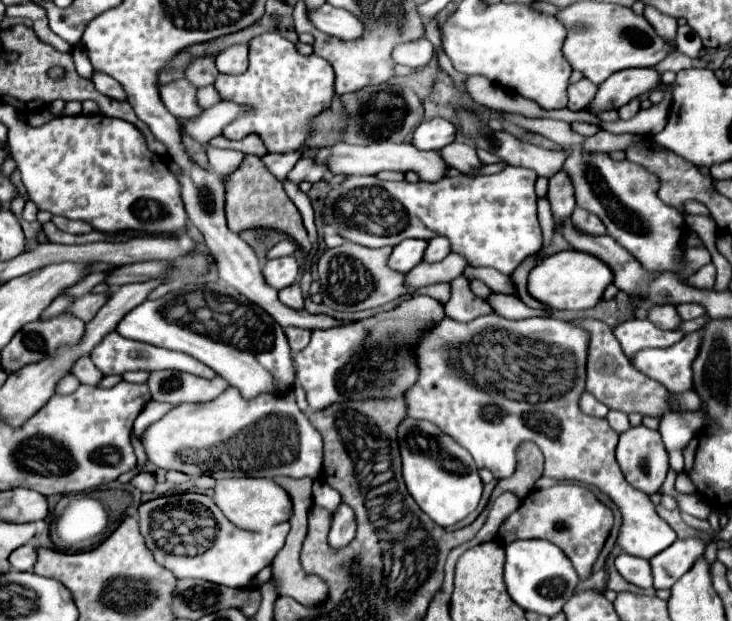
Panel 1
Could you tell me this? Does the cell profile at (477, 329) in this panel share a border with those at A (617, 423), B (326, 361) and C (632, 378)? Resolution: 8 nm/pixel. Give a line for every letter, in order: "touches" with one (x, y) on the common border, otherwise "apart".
A: touches (611, 427)
B: touches (413, 354)
C: touches (587, 350)

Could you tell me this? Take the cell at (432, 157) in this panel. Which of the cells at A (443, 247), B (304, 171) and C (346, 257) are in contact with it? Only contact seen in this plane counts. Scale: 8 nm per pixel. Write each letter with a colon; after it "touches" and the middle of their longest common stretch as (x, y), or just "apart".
A: apart
B: touches (321, 162)
C: apart

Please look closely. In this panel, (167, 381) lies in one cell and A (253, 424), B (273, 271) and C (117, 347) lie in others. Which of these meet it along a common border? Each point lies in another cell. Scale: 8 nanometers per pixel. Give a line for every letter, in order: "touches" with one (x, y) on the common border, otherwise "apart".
A: touches (203, 402)
B: apart
C: touches (184, 371)

